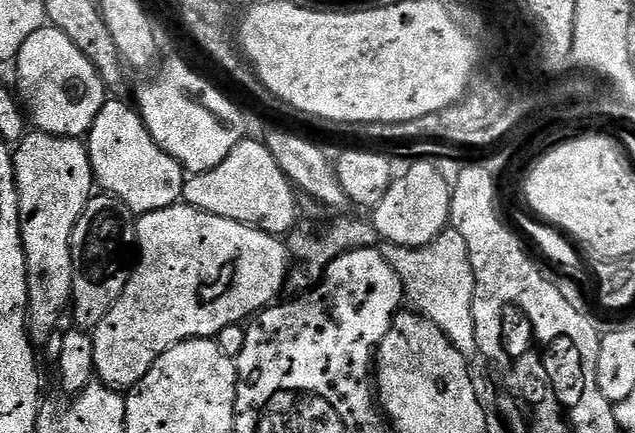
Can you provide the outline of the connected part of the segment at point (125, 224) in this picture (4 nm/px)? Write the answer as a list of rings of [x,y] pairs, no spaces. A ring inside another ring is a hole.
[[[104,192],[89,199],[83,216],[75,224],[73,243],[73,301],[71,303],[72,325],[91,332],[111,312],[115,300],[127,288],[137,265],[137,218],[118,198]]]

